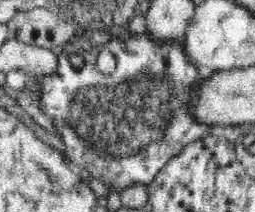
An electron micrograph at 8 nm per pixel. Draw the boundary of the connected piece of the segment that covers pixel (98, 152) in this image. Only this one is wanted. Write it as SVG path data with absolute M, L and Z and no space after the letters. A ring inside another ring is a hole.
M114 25L108 31L96 29L90 34L74 31L71 42L64 45L64 51L58 55L58 69L50 75L44 75L36 82L37 96L41 108L52 118L52 124L61 134L68 159L87 169L92 177L102 180L105 186L111 186L119 195L124 189L142 183L148 187L156 174L167 161L191 141L208 134L220 133L214 125L204 125L195 121L187 111L189 99L197 85L209 77L201 77L198 68L190 63L186 56L186 42L177 40L176 44L156 44L147 33L137 37L119 40L121 29L127 25ZM109 49L116 59L115 72L105 75L96 68L96 59L100 52Z

